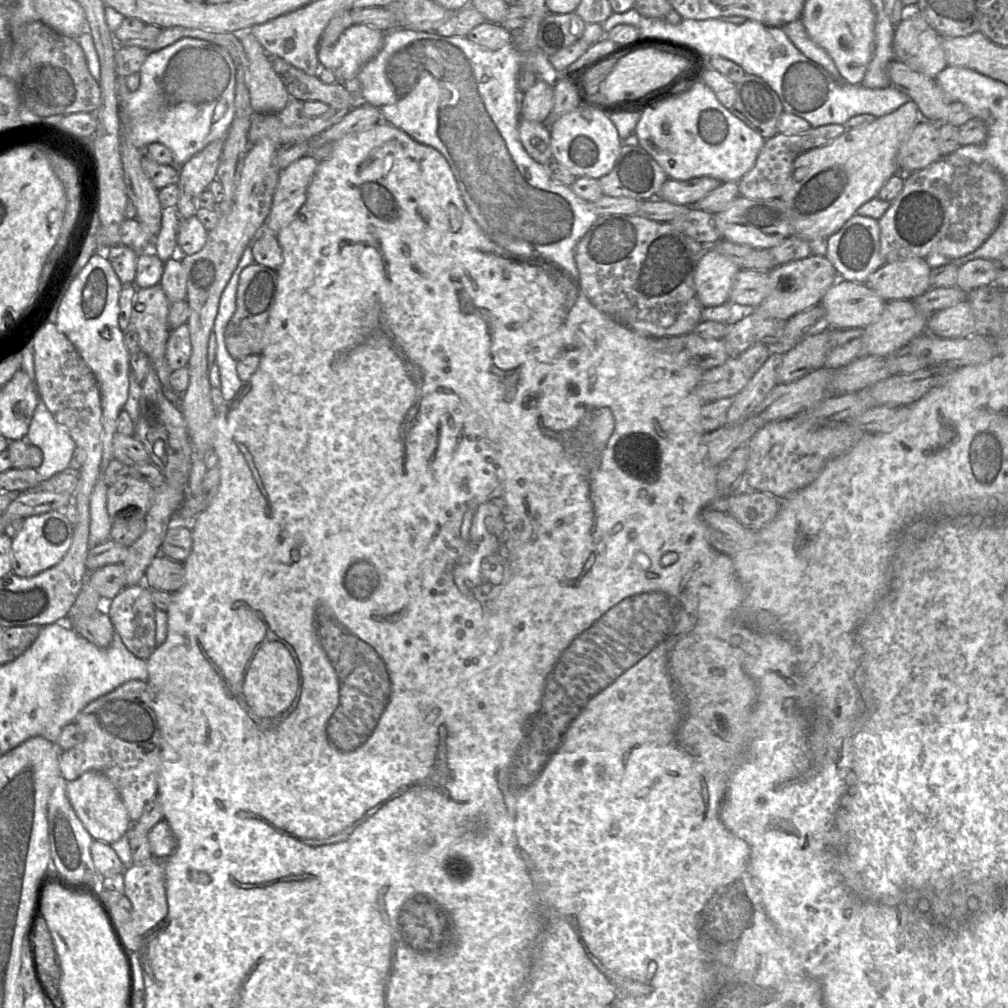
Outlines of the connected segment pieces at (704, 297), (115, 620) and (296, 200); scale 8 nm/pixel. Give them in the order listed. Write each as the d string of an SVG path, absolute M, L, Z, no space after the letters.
M707 249L700 259L694 284L703 308L715 307L729 302L731 288L739 267L727 257Z
M145 583L125 587L105 604L105 608L115 631L120 635L128 650L136 657L147 660L156 648L156 606L151 598L151 588Z
M303 156L283 170L274 191L272 206L262 229L276 234L286 227L303 206L319 161L312 156Z

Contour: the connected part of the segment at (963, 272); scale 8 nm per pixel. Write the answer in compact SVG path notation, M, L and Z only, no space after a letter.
M971 260L958 267L955 286L969 293L978 287L994 285L999 268L999 264L993 260Z

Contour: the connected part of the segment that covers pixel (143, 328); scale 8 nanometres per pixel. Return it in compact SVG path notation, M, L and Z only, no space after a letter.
M160 284L148 288L137 288L136 295L132 302L130 324L138 334L139 349L148 356L150 364L158 375L164 396L171 403L178 406L183 393L177 393L172 388L170 384L170 374L172 371L165 357L166 342L170 332L170 327L167 321L169 307L170 301Z

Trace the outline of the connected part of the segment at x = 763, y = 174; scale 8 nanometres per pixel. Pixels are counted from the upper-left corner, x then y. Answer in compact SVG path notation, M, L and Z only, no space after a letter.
M828 124L812 128L804 133L781 134L765 140L753 168L738 181L741 196L753 200L780 198L785 184L791 175L792 164L800 154L824 146L846 131L845 125Z

